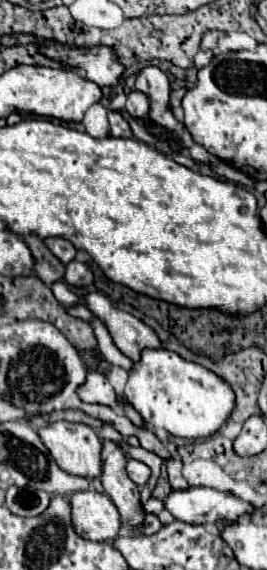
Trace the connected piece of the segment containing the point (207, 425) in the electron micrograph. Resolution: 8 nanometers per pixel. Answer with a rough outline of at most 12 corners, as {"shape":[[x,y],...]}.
{"shape":[[143,350],[125,400],[153,428],[205,438],[235,410],[215,372]]}

